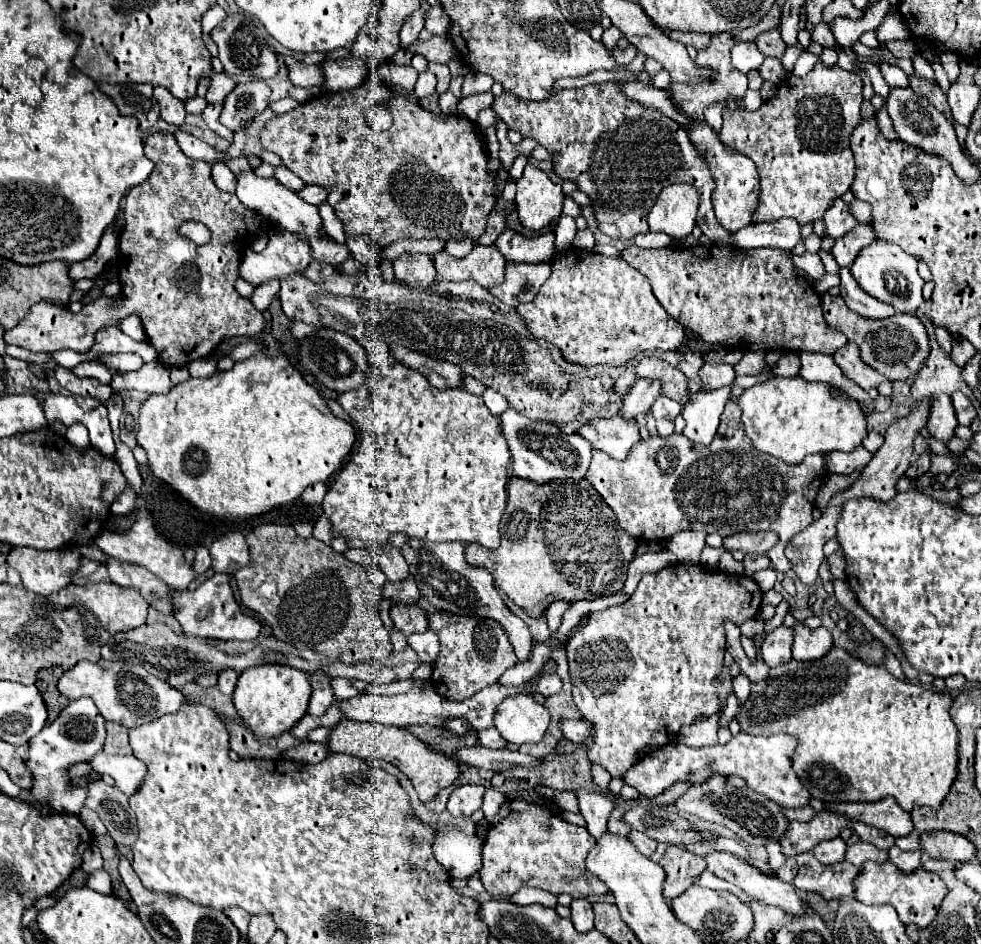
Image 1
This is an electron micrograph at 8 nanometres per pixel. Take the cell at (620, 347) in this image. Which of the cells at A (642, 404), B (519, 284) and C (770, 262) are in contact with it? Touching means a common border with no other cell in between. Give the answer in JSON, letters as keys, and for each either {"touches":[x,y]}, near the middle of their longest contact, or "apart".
{"A":"apart","B":{"touches":[539,288]},"C":{"touches":[651,290]}}

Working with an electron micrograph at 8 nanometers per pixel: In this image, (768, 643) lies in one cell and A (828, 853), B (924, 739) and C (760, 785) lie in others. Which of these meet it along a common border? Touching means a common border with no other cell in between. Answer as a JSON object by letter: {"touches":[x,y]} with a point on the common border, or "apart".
{"A":"apart","B":{"touches":[781,664]},"C":"apart"}

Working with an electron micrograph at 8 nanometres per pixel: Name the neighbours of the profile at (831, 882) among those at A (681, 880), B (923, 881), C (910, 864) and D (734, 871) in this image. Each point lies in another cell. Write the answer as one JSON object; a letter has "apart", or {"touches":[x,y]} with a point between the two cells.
{"A":"apart","B":{"touches":[852,881]},"C":"apart","D":{"touches":[795,887]}}

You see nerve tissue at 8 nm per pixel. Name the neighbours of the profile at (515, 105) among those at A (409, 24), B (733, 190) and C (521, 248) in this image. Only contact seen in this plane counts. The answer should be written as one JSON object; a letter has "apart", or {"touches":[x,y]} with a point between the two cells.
{"A":"apart","B":{"touches":[713,181]},"C":"apart"}

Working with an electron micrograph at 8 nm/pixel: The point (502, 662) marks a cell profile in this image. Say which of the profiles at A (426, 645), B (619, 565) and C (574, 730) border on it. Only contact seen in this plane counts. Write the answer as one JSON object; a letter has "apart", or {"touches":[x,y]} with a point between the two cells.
{"A":{"touches":[438,642]},"B":{"touches":[506,671]},"C":"apart"}

